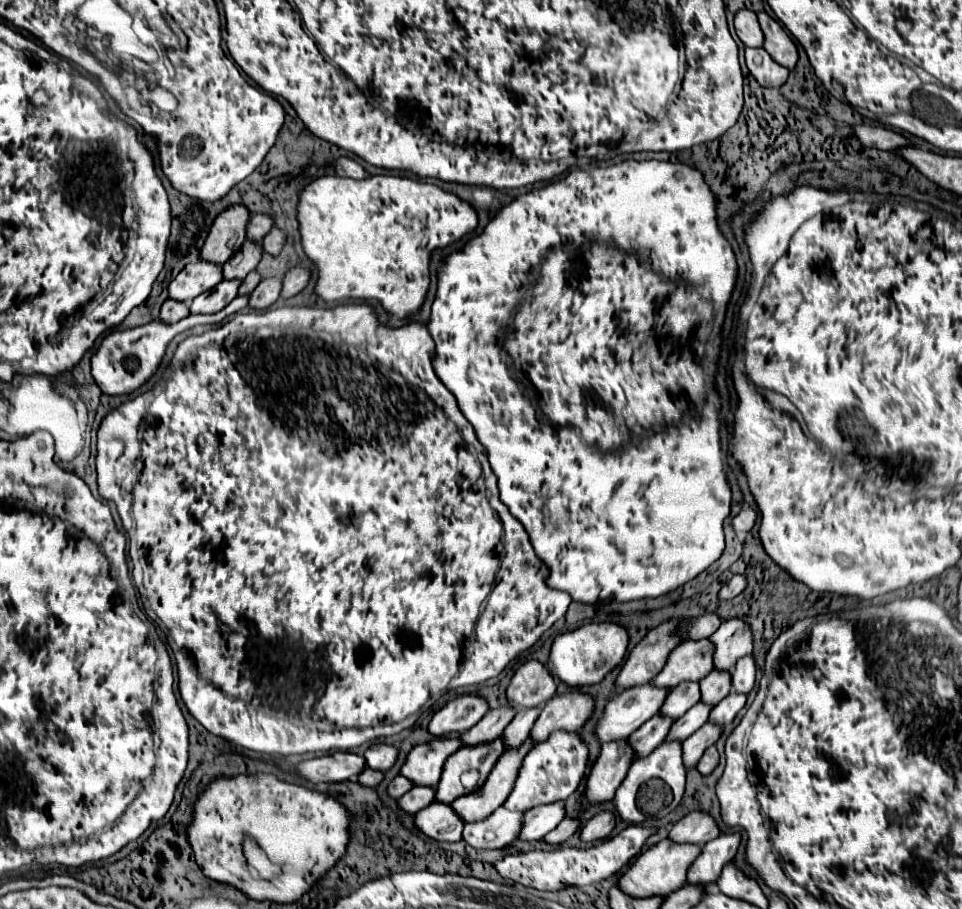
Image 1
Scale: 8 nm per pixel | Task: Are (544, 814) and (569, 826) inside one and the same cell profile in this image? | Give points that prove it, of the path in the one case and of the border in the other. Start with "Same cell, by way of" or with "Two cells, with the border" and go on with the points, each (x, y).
Two cells, with the border (542, 839), (566, 818)

